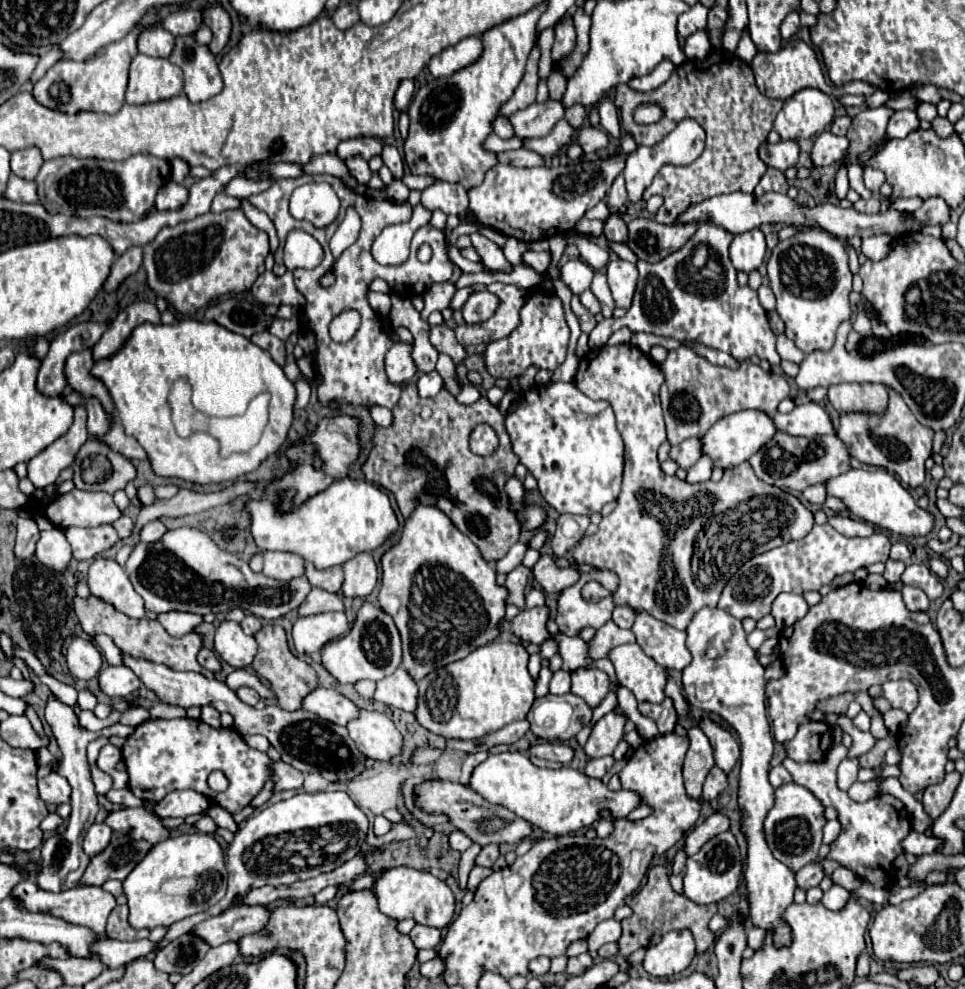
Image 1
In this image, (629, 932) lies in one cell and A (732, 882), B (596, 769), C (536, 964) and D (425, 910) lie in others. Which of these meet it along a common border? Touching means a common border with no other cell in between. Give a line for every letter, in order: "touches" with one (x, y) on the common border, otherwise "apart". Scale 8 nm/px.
A: touches (696, 902)
B: apart
C: apart
D: apart

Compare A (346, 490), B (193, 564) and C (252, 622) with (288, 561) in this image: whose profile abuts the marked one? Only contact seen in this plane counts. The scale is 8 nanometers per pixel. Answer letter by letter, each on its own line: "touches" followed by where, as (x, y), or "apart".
A: touches (286, 551)
B: touches (280, 580)
C: apart

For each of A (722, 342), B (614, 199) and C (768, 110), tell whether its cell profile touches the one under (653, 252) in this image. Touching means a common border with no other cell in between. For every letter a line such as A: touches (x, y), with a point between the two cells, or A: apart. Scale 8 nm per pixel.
A: touches (662, 258)
B: apart
C: touches (665, 223)

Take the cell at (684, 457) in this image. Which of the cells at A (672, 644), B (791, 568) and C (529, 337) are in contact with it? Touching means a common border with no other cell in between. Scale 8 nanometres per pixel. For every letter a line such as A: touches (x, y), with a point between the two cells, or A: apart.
A: apart
B: apart
C: apart

